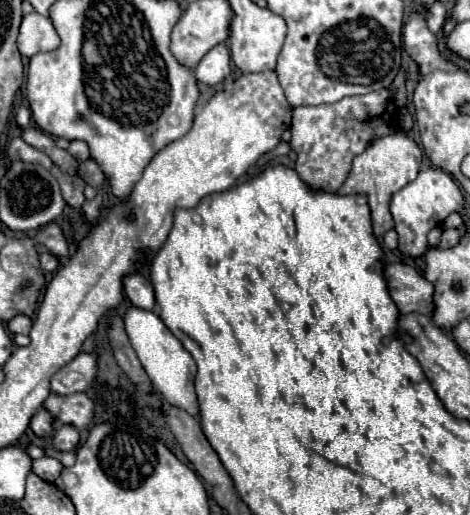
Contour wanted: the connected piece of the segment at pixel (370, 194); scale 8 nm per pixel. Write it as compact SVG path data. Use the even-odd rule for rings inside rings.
M397 131L393 135L379 137L371 147L367 147L361 155L357 155L353 159L351 171L337 193L339 195L355 193L355 195L367 197L367 203L371 209L371 219L373 219L373 233L377 239L381 239L385 231L393 229L393 219L389 213L391 195L397 193L399 189L403 189L407 183L411 183L417 177L421 159L423 159L423 153L421 153L419 145L411 137L407 137L405 131Z

